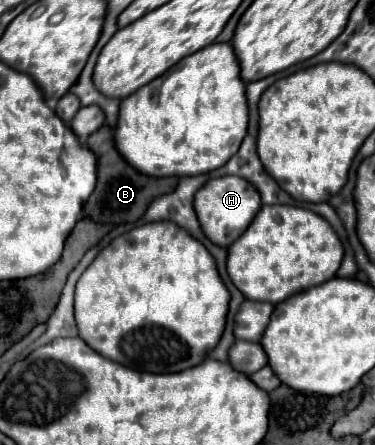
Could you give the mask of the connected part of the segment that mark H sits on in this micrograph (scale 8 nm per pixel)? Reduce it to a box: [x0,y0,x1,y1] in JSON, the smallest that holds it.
[194,176,262,248]

